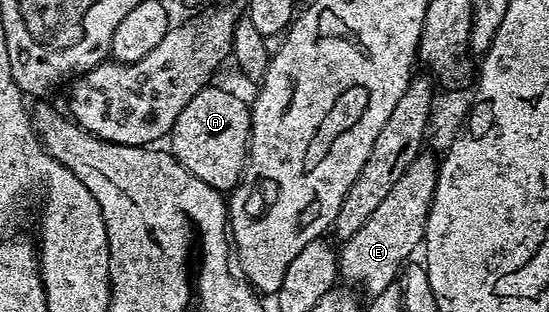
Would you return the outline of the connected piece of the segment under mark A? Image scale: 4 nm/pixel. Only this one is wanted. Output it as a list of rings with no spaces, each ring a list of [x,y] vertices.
[[[206,86],[183,106],[175,126],[167,137],[168,151],[183,167],[191,170],[195,178],[203,178],[207,186],[225,194],[236,188],[239,177],[245,173],[249,159],[250,105],[235,98],[227,90]]]

